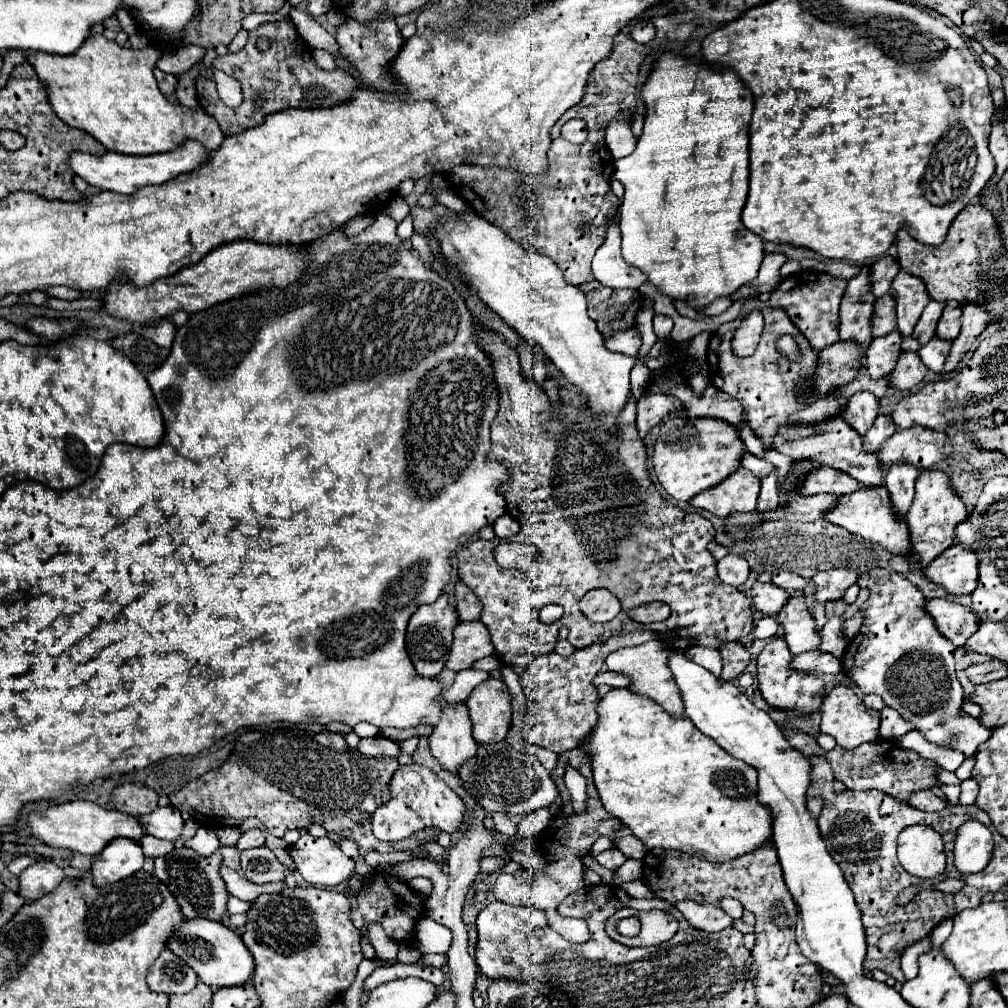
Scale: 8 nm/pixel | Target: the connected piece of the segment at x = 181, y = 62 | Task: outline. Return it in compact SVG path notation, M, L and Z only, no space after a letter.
M181 46L179 50L173 50L171 54L163 54L159 60L157 60L157 68L163 70L163 72L171 72L175 76L187 72L193 64L197 64L201 58L203 58L205 50L199 48L199 46Z

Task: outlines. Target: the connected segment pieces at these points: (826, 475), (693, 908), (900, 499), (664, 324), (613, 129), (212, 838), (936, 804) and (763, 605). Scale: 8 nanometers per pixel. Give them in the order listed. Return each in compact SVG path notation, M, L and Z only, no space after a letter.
M817 466L817 470L811 470L805 474L805 482L797 486L799 496L813 496L813 494L849 494L851 490L857 490L861 484L851 478L849 474L843 474L841 470L833 470L827 466Z
M685 900L685 902L679 902L677 908L685 916L685 920L697 930L701 928L705 932L721 932L723 928L733 924L733 918L729 918L717 906L697 906L697 902Z
M897 464L891 466L885 474L885 488L889 490L891 496L891 506L897 514L897 518L905 518L905 514L909 512L909 506L913 502L913 494L915 494L915 480L917 480L919 470L911 464Z
M655 314L653 318L653 326L655 326L655 334L663 340L669 336L671 328L673 328L673 320L669 316L663 316L663 314Z
M627 110L625 114L617 114L617 118L613 118L613 122L609 122L607 130L605 130L605 144L611 150L613 158L623 158L629 156L635 150L635 142L637 138L631 132L631 116Z
M199 828L197 834L187 842L187 846L193 848L199 856L209 858L211 854L217 852L219 840L217 840L217 836L215 836L215 832L211 828Z
M925 790L925 792L913 794L913 798L909 798L909 806L923 810L923 812L939 812L939 810L947 808L949 804L947 804L947 800L935 796L931 790Z
M757 580L751 586L751 598L755 600L755 608L759 612L763 612L765 616L775 616L789 600L789 592L775 584L763 584Z

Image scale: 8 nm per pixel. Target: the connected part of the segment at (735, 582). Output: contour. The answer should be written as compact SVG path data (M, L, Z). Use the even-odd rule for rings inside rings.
M727 554L725 558L721 558L717 562L717 576L721 582L731 584L731 586L741 586L745 584L747 576L749 576L749 564L745 558L741 556L733 556Z

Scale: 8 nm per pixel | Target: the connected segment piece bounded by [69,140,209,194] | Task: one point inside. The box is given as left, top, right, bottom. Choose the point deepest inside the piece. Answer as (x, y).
(122, 173)

